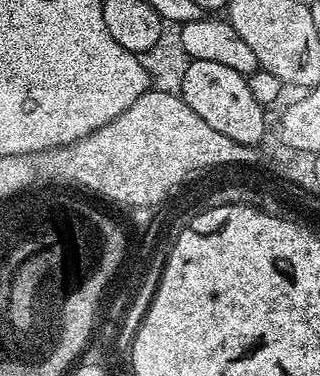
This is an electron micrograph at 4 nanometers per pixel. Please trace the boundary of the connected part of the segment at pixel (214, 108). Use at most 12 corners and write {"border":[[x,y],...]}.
{"border":[[191,60],[179,95],[207,126],[257,146],[266,109],[231,66]]}

